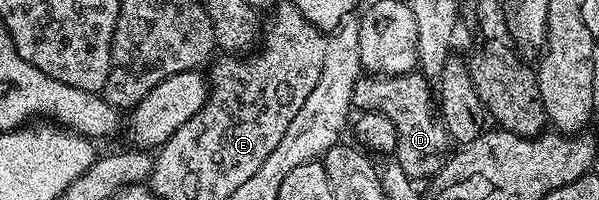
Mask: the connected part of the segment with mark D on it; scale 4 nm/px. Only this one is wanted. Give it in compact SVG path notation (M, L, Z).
M419 71L403 73L397 77L383 75L361 75L354 83L352 104L357 110L365 113L381 113L394 123L398 131L398 147L394 160L413 179L431 179L444 166L449 156L450 138L437 106L434 104L434 93L428 90L429 78Z

